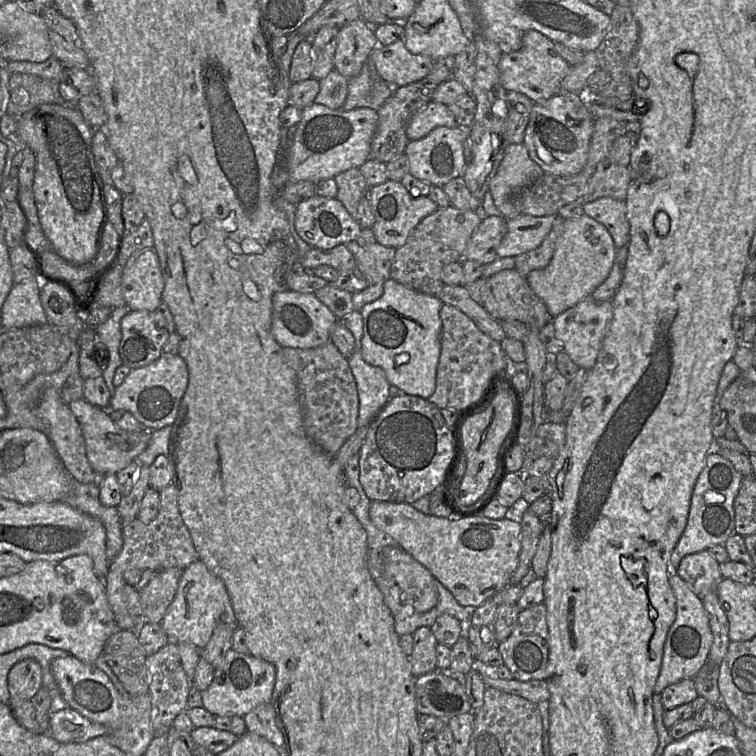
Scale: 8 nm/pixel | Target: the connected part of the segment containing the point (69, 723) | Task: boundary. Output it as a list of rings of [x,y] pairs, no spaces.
[[[71,708],[52,713],[49,718],[49,734],[60,743],[83,743],[110,733],[112,728],[95,723]]]

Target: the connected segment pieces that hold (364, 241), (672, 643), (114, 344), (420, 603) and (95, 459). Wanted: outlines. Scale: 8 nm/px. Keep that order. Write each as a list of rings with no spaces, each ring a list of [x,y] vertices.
[[[362,228],[359,236],[348,242],[346,247],[354,255],[356,267],[360,273],[360,280],[366,283],[363,290],[352,294],[354,311],[360,311],[366,304],[376,301],[382,296],[384,284],[390,279],[390,270],[396,249],[378,243],[371,228]]]
[[[678,575],[669,577],[669,583],[676,597],[676,618],[670,627],[663,649],[661,669],[654,686],[654,693],[684,679],[692,679],[709,659],[713,635],[708,624],[707,613],[701,598]]]
[[[125,305],[112,310],[109,317],[97,327],[95,334],[97,343],[104,348],[104,353],[108,358],[107,364],[103,368],[102,377],[109,389],[111,396],[115,392],[113,376],[118,367],[122,365],[119,355],[119,344],[121,341],[121,320],[131,310]]]
[[[401,547],[382,550],[383,568],[391,587],[399,590],[403,605],[411,605],[418,613],[430,611],[438,603],[434,576]]]
[[[84,398],[68,404],[80,424],[85,441],[86,456],[92,469],[99,475],[117,474],[141,454],[148,446],[151,431],[142,428],[129,432],[119,428],[111,416],[102,408],[87,402]]]

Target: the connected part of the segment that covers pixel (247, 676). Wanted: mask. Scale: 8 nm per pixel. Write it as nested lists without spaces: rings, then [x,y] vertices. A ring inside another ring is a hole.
[[[230,649],[225,656],[221,666],[215,669],[213,682],[209,688],[202,692],[203,707],[214,716],[246,716],[257,706],[270,703],[276,683],[276,668],[265,660],[256,658],[252,655],[238,653]]]

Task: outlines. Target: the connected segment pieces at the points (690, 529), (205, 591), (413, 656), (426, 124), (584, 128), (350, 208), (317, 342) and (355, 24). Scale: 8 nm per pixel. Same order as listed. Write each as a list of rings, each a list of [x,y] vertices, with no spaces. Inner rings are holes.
[[[712,450],[707,455],[705,467],[692,492],[686,527],[670,557],[672,566],[677,568],[681,560],[689,554],[706,550],[714,545],[723,545],[735,533],[734,501],[743,478],[719,451]]]
[[[201,560],[191,563],[183,570],[176,596],[161,622],[169,642],[187,642],[204,649],[217,628],[233,624],[238,622],[224,582]]]
[[[419,627],[412,634],[413,650],[409,656],[412,673],[415,677],[423,676],[437,669],[437,641],[429,627]]]
[[[431,101],[411,118],[406,134],[410,141],[418,140],[439,126],[456,127],[458,124],[447,105]]]
[[[569,91],[561,92],[533,105],[523,143],[532,160],[545,173],[556,176],[575,175],[586,164],[594,122],[595,119],[579,95]]]
[[[351,168],[334,177],[337,183],[336,198],[344,205],[349,214],[358,222],[358,207],[361,199],[369,196],[370,186],[360,168]]]
[[[292,290],[277,292],[272,298],[272,334],[282,347],[311,349],[324,345],[331,339],[337,317],[314,293],[300,293]]]
[[[363,18],[344,24],[339,28],[334,69],[348,79],[357,76],[377,45],[375,32]]]

